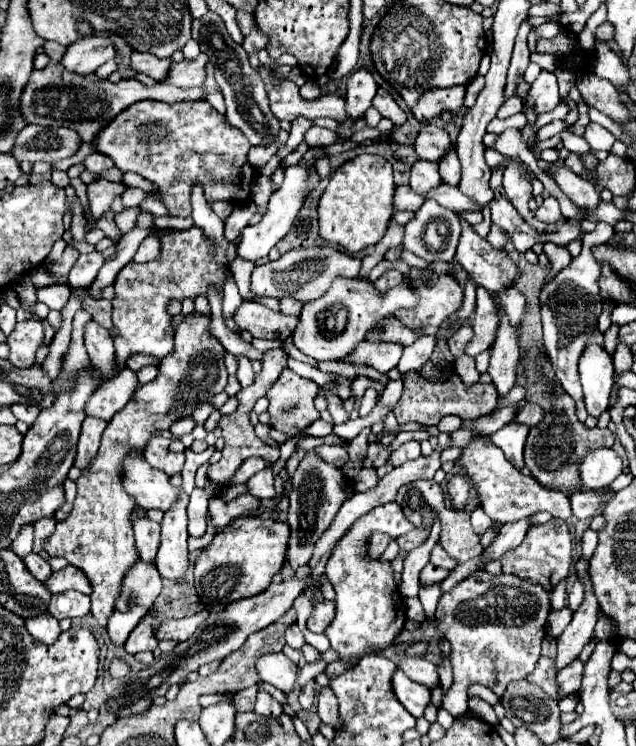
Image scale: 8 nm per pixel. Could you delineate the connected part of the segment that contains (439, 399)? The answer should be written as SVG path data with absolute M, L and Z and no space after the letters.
M417 370L405 372L403 374L403 396L395 408L395 418L399 424L405 422L419 422L419 424L437 424L443 416L447 414L459 414L461 420L475 420L491 410L497 408L499 404L499 394L493 388L493 384L471 384L467 386L457 372L451 372L445 380L427 380L423 378Z

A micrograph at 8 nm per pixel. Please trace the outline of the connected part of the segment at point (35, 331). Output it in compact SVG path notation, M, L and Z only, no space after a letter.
M31 318L25 322L17 322L13 336L7 338L11 348L9 362L17 368L27 368L35 364L35 352L45 342L45 326L39 318Z

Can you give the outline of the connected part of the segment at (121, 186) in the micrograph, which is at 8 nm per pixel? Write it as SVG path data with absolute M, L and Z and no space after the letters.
M105 179L93 182L87 186L87 195L91 205L94 205L94 211L86 219L87 232L88 228L99 220L103 214L110 209L114 198L121 196L127 186L124 183L110 182Z

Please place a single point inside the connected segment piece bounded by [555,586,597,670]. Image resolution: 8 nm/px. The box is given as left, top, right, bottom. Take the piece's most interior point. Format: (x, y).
(579, 633)

